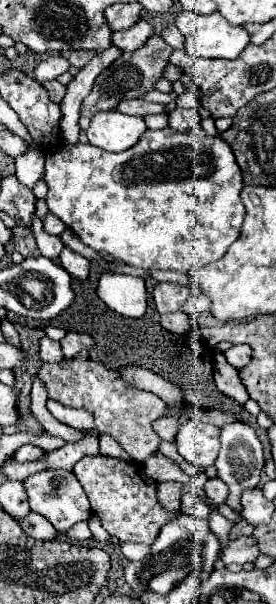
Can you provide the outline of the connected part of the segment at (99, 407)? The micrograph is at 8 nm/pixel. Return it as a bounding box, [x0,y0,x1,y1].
[38,358,166,462]

